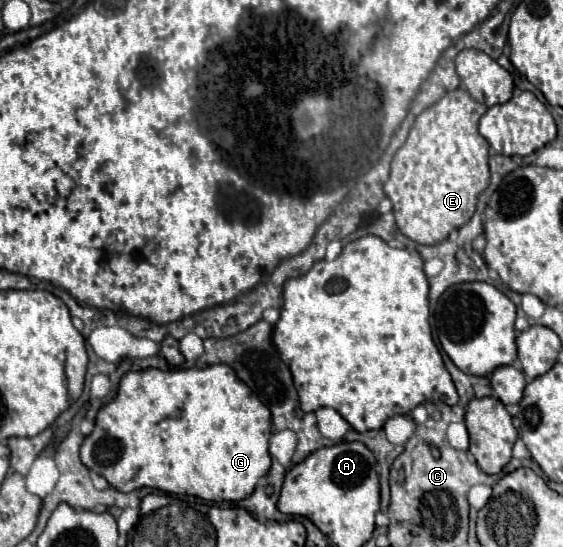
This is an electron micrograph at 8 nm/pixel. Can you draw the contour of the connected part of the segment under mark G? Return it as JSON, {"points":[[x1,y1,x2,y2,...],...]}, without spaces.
{"points":[[212,364,206,368,176,368,168,372,146,368,122,376,116,396,98,410,96,426,80,448,80,460,88,470,104,476,108,484,120,492,148,486,168,494,198,496,210,502,236,502,248,498,256,482,268,474,268,438,270,410,238,380,230,366]]}

